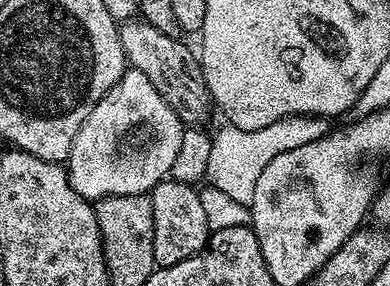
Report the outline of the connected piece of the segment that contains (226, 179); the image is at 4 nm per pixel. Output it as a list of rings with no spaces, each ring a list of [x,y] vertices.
[[[288,116],[286,119],[276,120],[270,123],[267,127],[262,127],[256,131],[242,131],[241,128],[232,126],[223,126],[224,129],[216,131],[211,143],[210,158],[207,164],[207,182],[220,191],[225,192],[231,199],[235,199],[246,206],[251,206],[254,199],[255,184],[258,183],[258,178],[262,175],[263,168],[271,159],[280,155],[284,151],[290,151],[297,147],[302,147],[303,144],[312,143],[315,139],[324,137],[331,132],[331,122],[324,117],[314,116]]]

